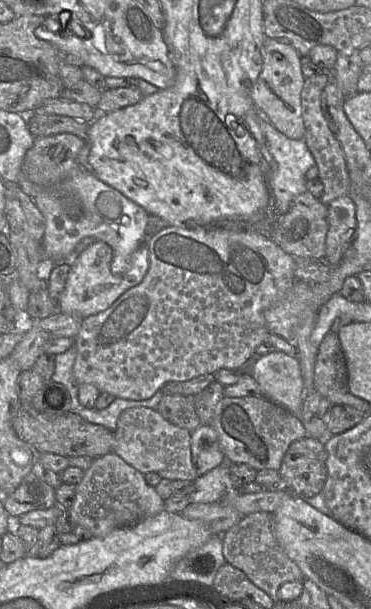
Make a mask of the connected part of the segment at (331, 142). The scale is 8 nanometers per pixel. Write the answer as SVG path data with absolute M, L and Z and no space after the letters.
M324 72L305 79L301 92L301 111L305 126L304 141L315 159L319 169L318 178L322 181L324 190L319 201L326 206L334 199L348 195L350 189L350 178L345 161L345 156L340 143L330 130L328 122L322 113L321 94L327 85L329 74Z

